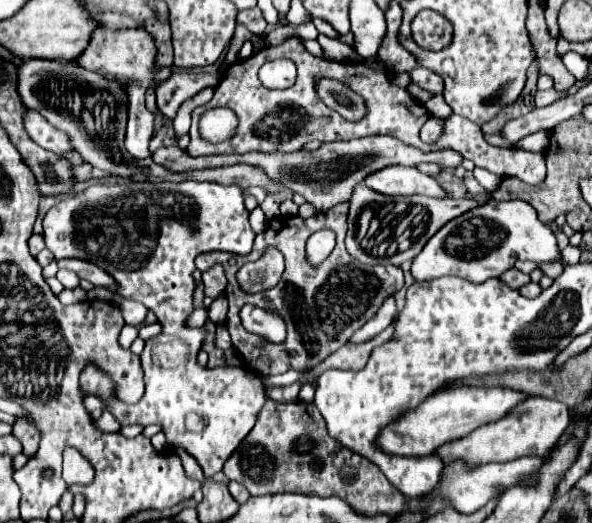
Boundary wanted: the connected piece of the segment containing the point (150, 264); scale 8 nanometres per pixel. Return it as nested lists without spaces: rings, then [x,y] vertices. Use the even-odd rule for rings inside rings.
[[[180,181],[180,183],[128,183],[128,185],[92,185],[84,193],[76,193],[54,205],[44,217],[44,241],[46,247],[54,253],[56,259],[78,257],[96,263],[106,269],[118,283],[118,293],[126,299],[134,299],[146,305],[162,325],[162,333],[145,342],[140,355],[144,369],[144,395],[136,405],[126,405],[115,395],[110,377],[88,365],[80,375],[82,391],[85,394],[100,396],[106,408],[122,425],[162,425],[164,435],[170,445],[186,449],[200,463],[206,479],[222,471],[228,457],[236,451],[240,441],[250,433],[260,413],[260,407],[266,403],[264,383],[259,376],[251,376],[244,367],[225,365],[206,369],[198,365],[196,357],[206,339],[206,327],[188,327],[186,319],[194,311],[192,295],[196,289],[194,283],[194,259],[200,253],[208,251],[228,251],[234,255],[246,255],[254,245],[254,231],[248,223],[248,211],[244,207],[244,189],[240,185],[220,185],[212,181]],[[198,413],[204,419],[204,427],[196,423]]]

